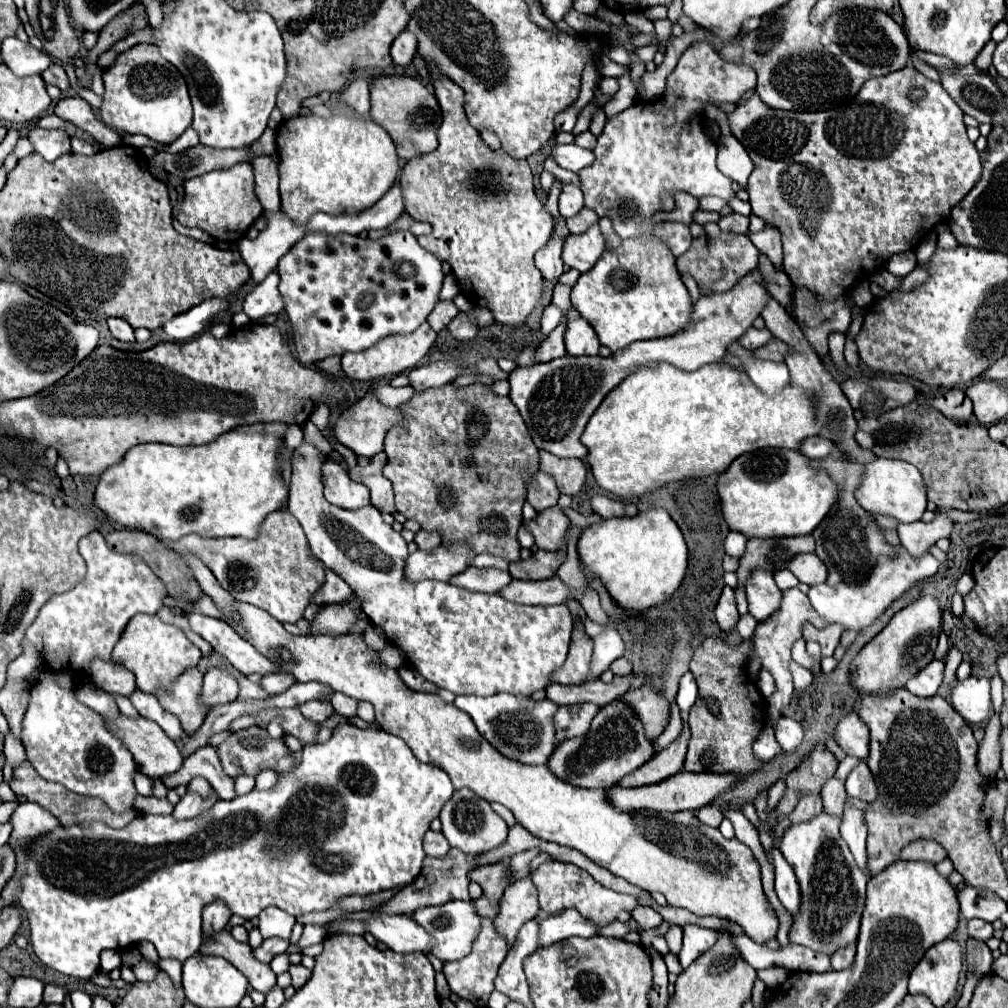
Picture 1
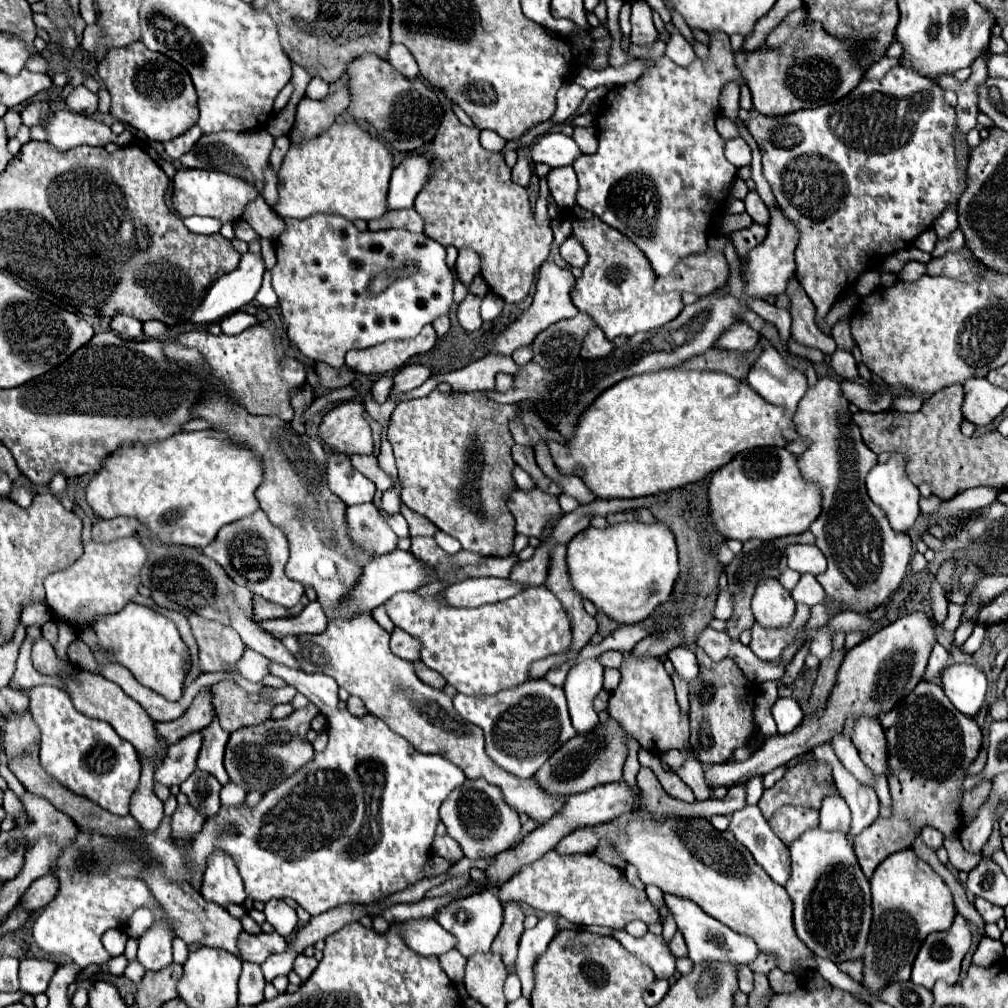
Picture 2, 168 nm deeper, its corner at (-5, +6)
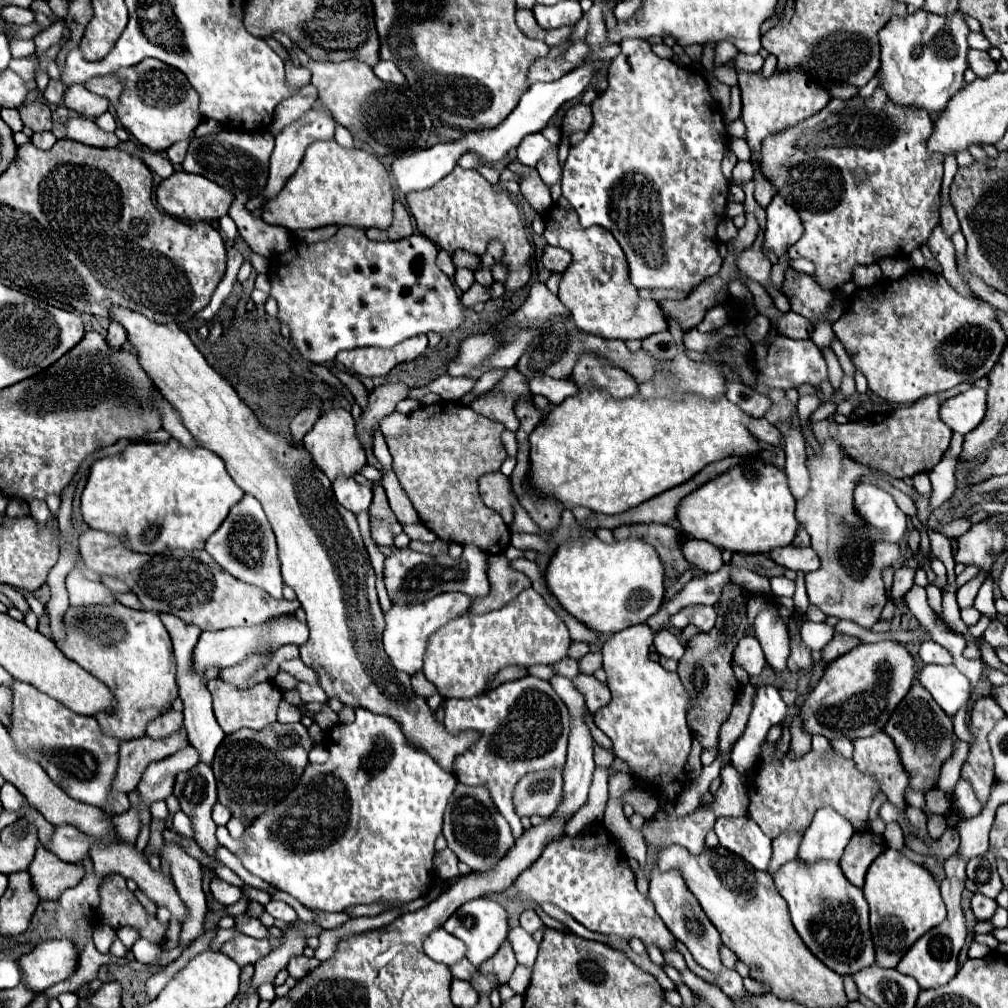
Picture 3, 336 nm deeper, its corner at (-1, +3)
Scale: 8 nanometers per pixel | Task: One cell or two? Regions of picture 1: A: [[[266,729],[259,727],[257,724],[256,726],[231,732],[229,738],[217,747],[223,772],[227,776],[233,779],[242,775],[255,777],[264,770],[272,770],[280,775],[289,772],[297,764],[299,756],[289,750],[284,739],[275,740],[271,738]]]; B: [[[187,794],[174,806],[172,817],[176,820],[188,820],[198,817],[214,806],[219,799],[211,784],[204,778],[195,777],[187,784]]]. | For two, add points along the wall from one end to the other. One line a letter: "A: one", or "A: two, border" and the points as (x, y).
A: one
B: two, border (213, 792), (204, 798), (196, 793), (187, 793)

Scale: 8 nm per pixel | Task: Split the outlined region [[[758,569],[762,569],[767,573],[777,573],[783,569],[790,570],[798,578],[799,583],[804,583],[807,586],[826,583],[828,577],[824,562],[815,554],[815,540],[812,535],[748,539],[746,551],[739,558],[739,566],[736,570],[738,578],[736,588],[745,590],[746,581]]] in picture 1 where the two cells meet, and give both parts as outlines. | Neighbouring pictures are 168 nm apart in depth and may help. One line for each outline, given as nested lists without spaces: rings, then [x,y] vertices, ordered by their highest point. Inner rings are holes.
[[[812,535],[748,539],[746,551],[739,558],[736,570],[736,588],[745,590],[746,581],[755,570],[777,573],[787,569],[790,560],[800,553],[815,553],[815,540]]]
[[[815,553],[796,554],[787,564],[787,570],[807,586],[826,583],[828,577],[824,562]]]

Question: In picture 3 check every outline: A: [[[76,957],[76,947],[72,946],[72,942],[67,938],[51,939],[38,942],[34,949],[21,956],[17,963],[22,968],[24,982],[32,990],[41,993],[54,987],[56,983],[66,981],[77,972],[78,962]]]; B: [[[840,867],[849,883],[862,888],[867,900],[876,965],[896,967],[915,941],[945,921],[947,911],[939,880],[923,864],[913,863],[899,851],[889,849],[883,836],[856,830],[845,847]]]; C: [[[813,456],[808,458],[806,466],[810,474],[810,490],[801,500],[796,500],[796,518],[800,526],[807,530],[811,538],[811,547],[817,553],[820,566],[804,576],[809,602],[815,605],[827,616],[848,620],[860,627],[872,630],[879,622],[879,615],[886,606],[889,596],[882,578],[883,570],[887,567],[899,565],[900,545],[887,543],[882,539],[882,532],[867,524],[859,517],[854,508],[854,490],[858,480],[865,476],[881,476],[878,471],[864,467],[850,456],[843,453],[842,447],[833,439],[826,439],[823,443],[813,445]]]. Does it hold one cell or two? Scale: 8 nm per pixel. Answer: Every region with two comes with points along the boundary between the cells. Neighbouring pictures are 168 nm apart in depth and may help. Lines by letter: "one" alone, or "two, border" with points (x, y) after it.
A: one
B: two, border (888, 848), (885, 848), (868, 866), (864, 874), (862, 888)
C: one

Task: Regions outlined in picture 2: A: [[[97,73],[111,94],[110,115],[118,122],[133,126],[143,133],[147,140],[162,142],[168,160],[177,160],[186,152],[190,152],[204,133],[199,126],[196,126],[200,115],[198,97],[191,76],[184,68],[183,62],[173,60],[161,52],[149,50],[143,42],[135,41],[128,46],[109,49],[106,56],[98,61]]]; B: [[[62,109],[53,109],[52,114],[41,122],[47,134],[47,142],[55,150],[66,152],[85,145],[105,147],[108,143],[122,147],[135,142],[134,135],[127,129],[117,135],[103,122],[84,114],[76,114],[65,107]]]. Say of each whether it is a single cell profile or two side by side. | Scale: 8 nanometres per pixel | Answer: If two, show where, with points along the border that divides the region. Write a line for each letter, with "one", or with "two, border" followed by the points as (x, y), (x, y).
A: two, border (195, 125), (193, 124), (183, 133), (162, 142)
B: one

